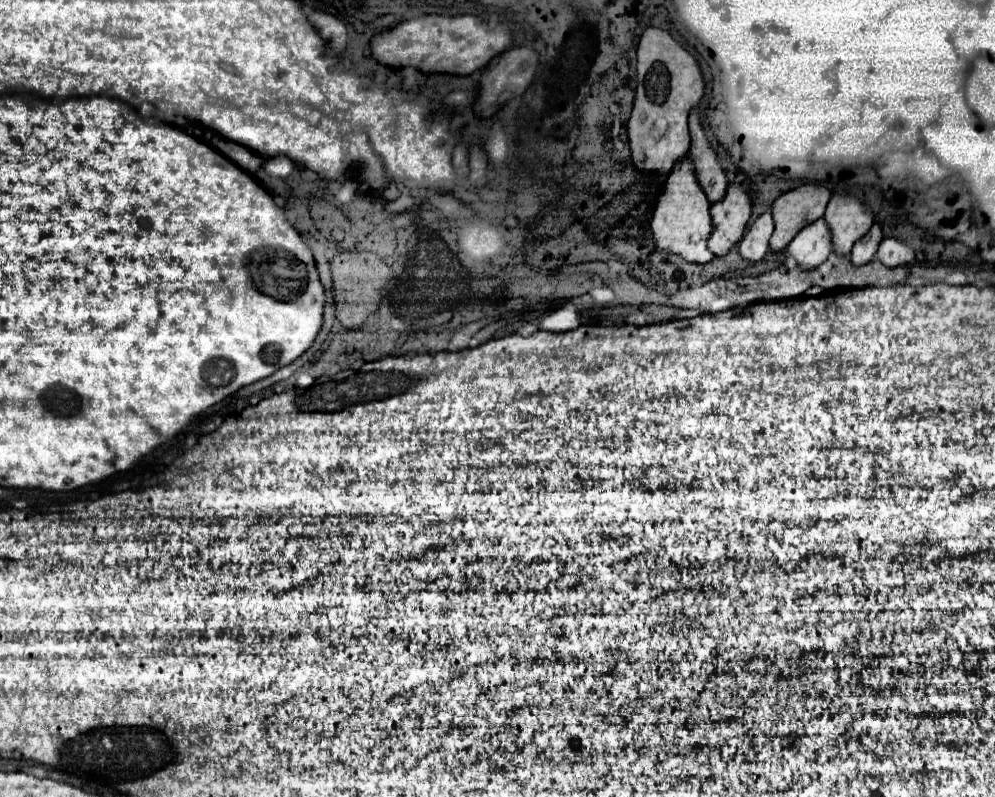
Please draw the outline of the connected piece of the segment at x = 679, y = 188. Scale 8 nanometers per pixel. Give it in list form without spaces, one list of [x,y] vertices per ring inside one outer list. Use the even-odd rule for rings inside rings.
[[[684,156],[682,160],[676,162],[674,170],[668,174],[664,190],[658,194],[654,204],[650,226],[652,226],[658,250],[670,250],[674,254],[680,254],[688,262],[698,262],[698,264],[710,262],[714,254],[710,252],[706,242],[710,234],[714,232],[714,222],[710,218],[708,208],[710,208],[710,202],[696,180],[692,160],[690,156]]]

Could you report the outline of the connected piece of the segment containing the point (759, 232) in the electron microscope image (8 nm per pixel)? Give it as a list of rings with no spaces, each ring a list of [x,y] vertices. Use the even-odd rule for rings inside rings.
[[[764,212],[760,214],[754,224],[746,230],[746,238],[740,240],[740,254],[742,258],[746,260],[752,260],[752,262],[758,262],[764,258],[764,254],[768,252],[768,240],[774,232],[774,222],[772,222],[772,212]]]

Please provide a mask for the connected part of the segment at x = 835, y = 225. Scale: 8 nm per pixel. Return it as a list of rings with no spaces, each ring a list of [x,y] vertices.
[[[832,194],[824,220],[830,226],[836,254],[850,254],[856,240],[860,240],[874,224],[874,214],[866,202],[850,194]]]

